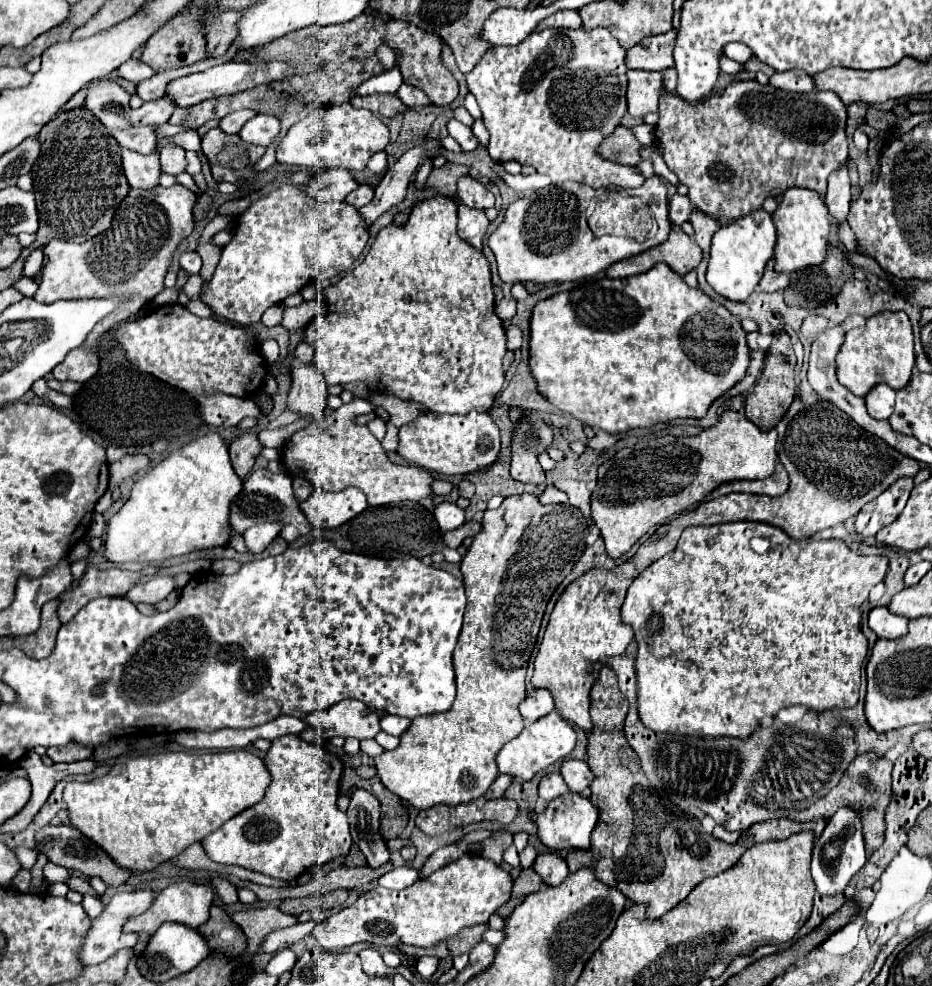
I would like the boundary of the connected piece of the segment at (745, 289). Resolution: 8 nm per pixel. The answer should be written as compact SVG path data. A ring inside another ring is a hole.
M755 210L739 220L723 224L713 234L713 242L711 242L711 256L707 266L709 286L717 294L729 300L737 300L737 302L747 300L749 294L759 284L767 260L773 256L775 240L777 240L777 232L775 232L773 216L765 210Z

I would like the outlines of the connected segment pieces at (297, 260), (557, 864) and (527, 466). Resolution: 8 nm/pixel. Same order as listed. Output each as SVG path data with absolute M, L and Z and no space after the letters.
M293 184L279 186L265 198L251 204L251 208L237 218L237 234L227 246L221 248L221 260L217 264L217 270L209 282L209 288L201 294L201 300L213 308L215 316L235 322L239 326L249 326L253 322L259 322L261 314L269 306L279 304L289 294L299 292L313 278L329 280L353 268L369 238L369 230L361 222L359 210L345 202L321 204L299 190L301 188Z
M555 852L539 854L539 856L535 858L535 862L533 862L533 870L535 870L535 872L543 878L543 882L549 884L549 886L561 884L561 882L567 878L567 874L569 874L565 860L563 860L559 854L555 854Z
M523 414L511 436L511 474L523 484L543 484L545 472L537 456L553 442L551 426L539 414Z

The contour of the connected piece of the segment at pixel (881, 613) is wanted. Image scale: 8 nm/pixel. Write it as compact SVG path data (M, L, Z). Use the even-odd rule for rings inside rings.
M873 608L869 612L869 628L885 640L897 640L907 634L907 618L891 614L887 608Z

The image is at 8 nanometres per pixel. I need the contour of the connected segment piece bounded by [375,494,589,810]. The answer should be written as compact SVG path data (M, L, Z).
M533 494L507 496L497 510L485 512L483 528L475 534L461 562L467 608L463 630L453 652L457 698L443 714L419 716L419 720L411 720L411 726L401 734L399 746L393 752L383 752L375 758L381 782L397 796L403 796L403 800L413 804L417 810L431 808L435 804L451 806L475 800L483 796L497 778L497 752L505 742L517 738L523 730L523 718L517 706L525 700L527 662L535 648L547 602L563 578L579 562L585 550L587 534L589 522L579 508L573 508L571 504L543 506Z

